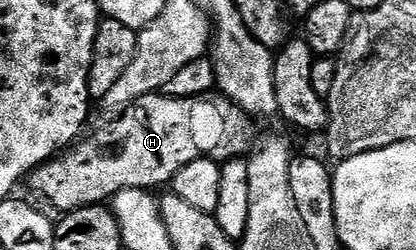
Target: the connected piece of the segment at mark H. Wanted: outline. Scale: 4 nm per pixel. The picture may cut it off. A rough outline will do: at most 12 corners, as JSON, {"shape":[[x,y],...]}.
{"shape":[[149,93],[28,178],[59,214],[245,154],[221,95]]}

